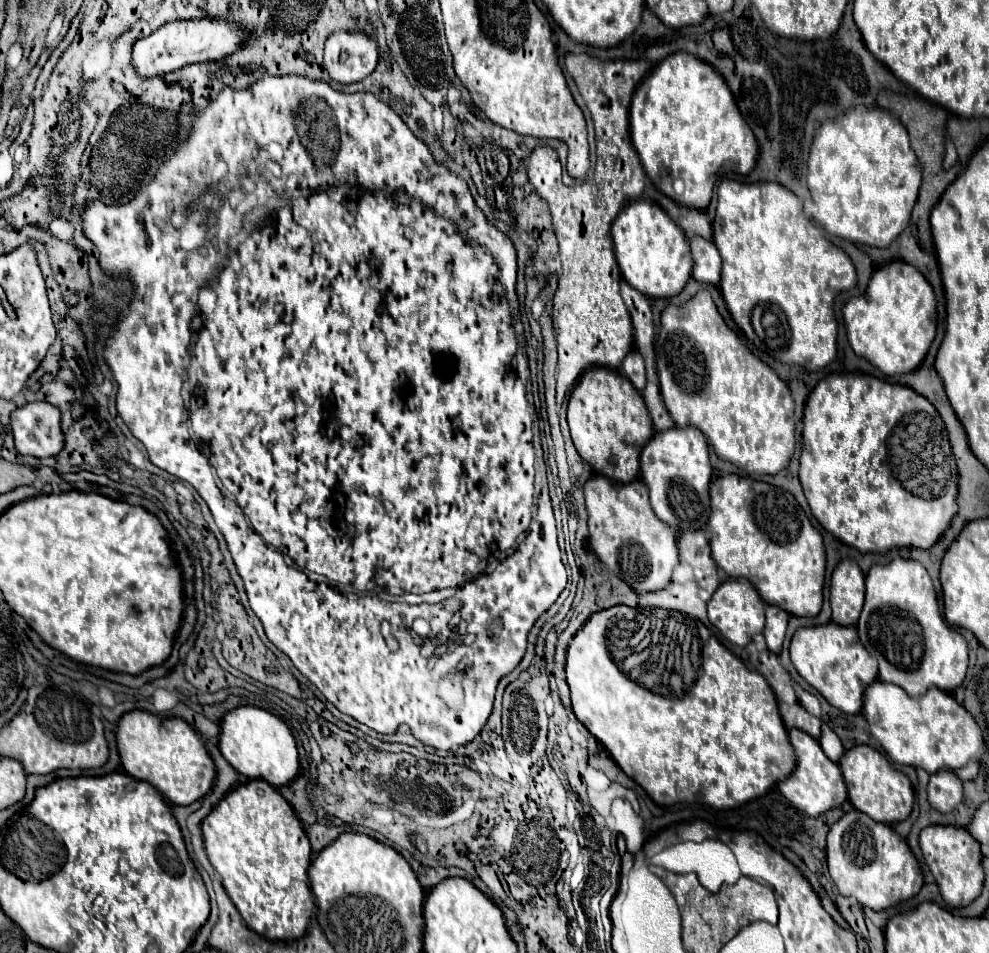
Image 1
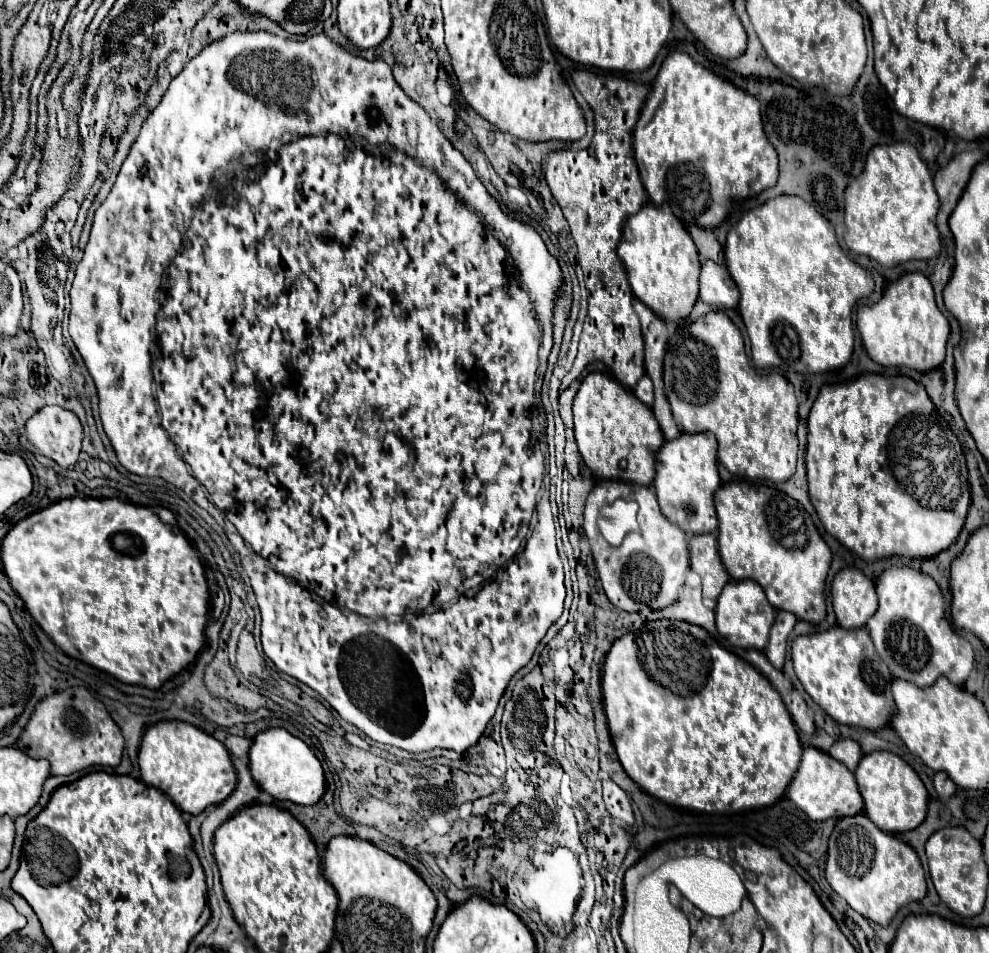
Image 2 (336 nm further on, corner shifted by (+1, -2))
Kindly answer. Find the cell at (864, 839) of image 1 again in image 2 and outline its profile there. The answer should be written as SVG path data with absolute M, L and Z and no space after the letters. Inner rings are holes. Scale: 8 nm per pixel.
M866 814L846 816L836 822L828 846L826 880L858 914L882 926L886 926L902 906L926 896L926 876L914 848L878 830Z

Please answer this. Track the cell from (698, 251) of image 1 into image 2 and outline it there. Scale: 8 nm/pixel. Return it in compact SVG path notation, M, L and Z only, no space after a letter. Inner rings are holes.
M706 260L702 264L700 300L714 306L714 308L720 308L720 310L736 308L736 304L738 304L738 286L730 278L724 264L716 264L714 260Z

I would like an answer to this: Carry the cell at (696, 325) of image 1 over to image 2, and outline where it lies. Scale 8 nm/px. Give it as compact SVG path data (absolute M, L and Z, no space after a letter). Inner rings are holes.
M710 312L696 322L680 328L668 342L664 358L664 386L672 406L672 414L680 430L702 432L708 430L718 440L718 460L738 476L762 478L770 482L784 482L796 472L798 450L798 400L792 384L782 374L758 374L744 350L740 330L722 312Z

